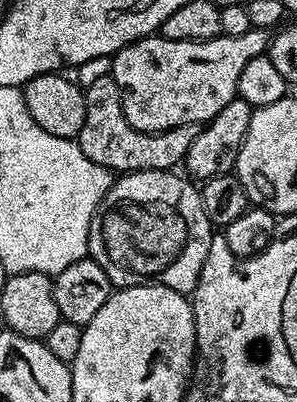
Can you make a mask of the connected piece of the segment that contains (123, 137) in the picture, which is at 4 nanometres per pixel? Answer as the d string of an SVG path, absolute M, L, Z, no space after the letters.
M110 75L89 83L89 87L84 89L83 93L85 99L85 125L81 129L77 140L81 151L85 151L85 155L89 159L93 159L93 163L110 169L112 174L122 175L125 173L140 173L141 171L161 171L162 169L171 171L186 162L189 147L193 147L193 139L197 139L199 134L199 125L173 127L172 129L166 129L164 133L142 133L137 131L129 123L129 119L125 119L123 100L119 94L119 88Z

